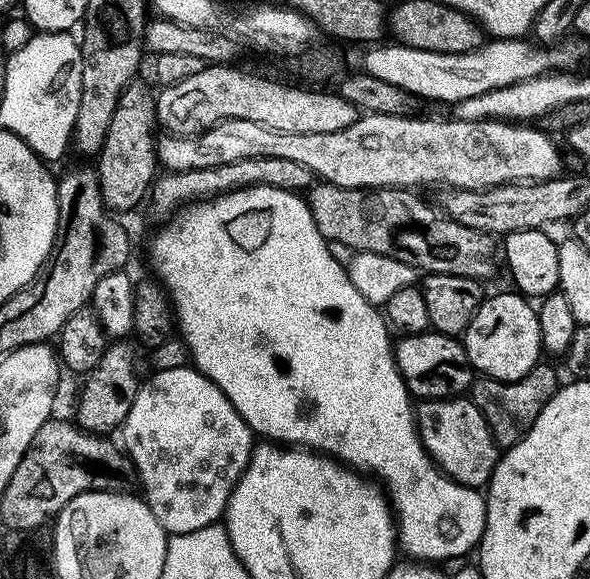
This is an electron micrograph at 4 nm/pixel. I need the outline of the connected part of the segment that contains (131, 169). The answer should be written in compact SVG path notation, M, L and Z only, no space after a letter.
M141 79L131 80L108 125L104 145L96 157L95 171L101 189L101 199L112 213L124 215L147 198L158 171L157 162L157 100L154 91Z

